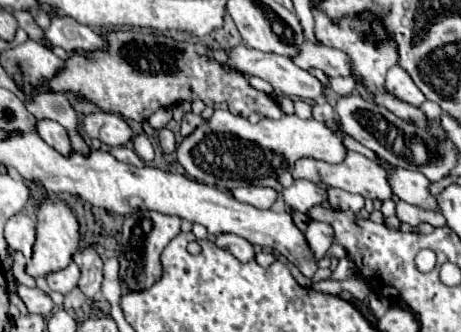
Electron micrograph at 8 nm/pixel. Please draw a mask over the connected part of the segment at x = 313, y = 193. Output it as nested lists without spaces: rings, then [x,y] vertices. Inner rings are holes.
[[[294,181],[292,187],[288,187],[284,193],[282,193],[284,201],[288,207],[292,207],[294,211],[300,211],[300,213],[308,213],[312,207],[320,205],[324,199],[326,199],[326,191],[318,185],[314,185],[312,181]]]

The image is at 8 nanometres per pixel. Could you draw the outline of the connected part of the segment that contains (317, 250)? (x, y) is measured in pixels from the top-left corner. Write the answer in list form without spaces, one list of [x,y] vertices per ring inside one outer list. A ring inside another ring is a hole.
[[[310,221],[304,235],[306,235],[306,241],[308,241],[316,259],[322,259],[334,243],[334,229],[330,227],[330,223]]]

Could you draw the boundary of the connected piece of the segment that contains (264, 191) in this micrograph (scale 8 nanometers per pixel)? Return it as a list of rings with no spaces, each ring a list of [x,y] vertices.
[[[240,187],[240,189],[232,191],[232,195],[238,201],[248,203],[256,209],[270,209],[274,205],[274,201],[278,199],[278,191],[274,191],[270,187]]]

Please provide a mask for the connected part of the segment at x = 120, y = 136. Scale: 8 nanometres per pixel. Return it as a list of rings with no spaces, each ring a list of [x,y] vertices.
[[[92,113],[82,119],[82,133],[88,139],[100,139],[108,147],[126,145],[132,141],[134,133],[126,119],[118,113]]]

